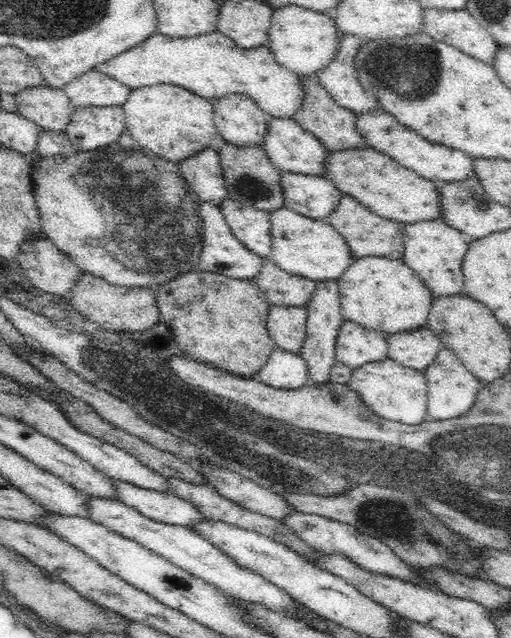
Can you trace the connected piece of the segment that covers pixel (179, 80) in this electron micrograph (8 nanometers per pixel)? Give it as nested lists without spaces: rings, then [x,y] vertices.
[[[218,30],[188,38],[170,38],[156,33],[140,45],[104,63],[98,62],[93,70],[131,90],[169,83],[213,103],[232,93],[246,94],[265,114],[276,119],[294,120],[306,95],[301,75],[282,67],[268,45],[242,49]]]

